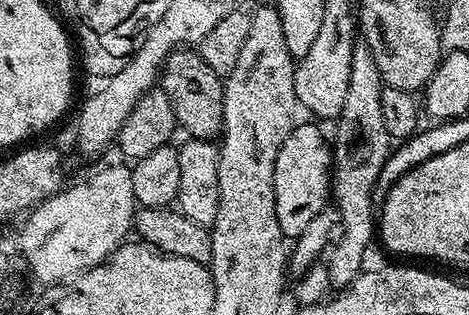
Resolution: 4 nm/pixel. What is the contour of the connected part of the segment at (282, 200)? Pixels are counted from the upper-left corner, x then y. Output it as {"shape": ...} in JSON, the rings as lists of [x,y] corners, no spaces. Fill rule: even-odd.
{"shape":[[[295,125],[285,136],[285,144],[281,144],[281,152],[277,152],[277,164],[273,172],[273,188],[275,189],[275,207],[277,208],[277,224],[281,224],[284,239],[294,240],[305,227],[309,220],[321,212],[321,208],[329,202],[329,195],[333,190],[333,150],[323,139],[323,134],[315,126]]]}

